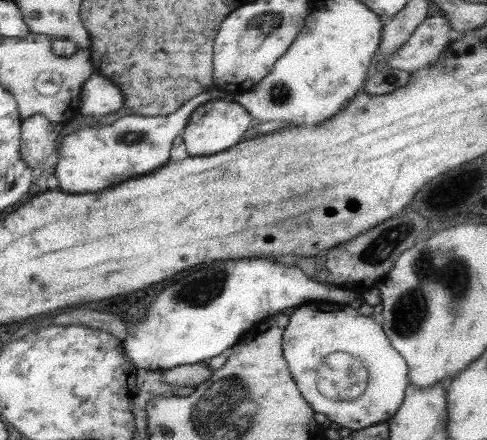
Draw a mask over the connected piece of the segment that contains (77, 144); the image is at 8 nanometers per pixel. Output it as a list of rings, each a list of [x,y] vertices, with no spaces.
[[[206,90],[198,96],[192,97],[181,108],[167,116],[125,115],[112,121],[110,125],[80,125],[77,130],[64,135],[59,143],[58,160],[54,165],[54,174],[59,189],[65,189],[67,193],[101,192],[103,188],[107,188],[107,185],[111,187],[113,183],[119,183],[119,181],[126,180],[127,177],[135,178],[163,167],[169,159],[171,141],[186,127],[196,107],[209,99],[210,95]]]

